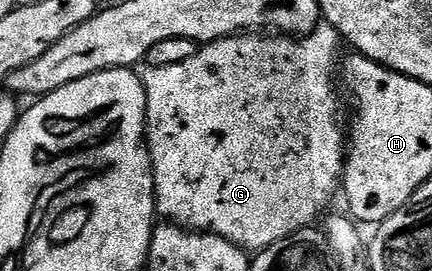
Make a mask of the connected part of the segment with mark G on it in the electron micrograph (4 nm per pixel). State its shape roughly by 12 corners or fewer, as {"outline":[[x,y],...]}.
{"outline":[[341,39],[144,69],[160,219],[258,252],[341,186]]}

